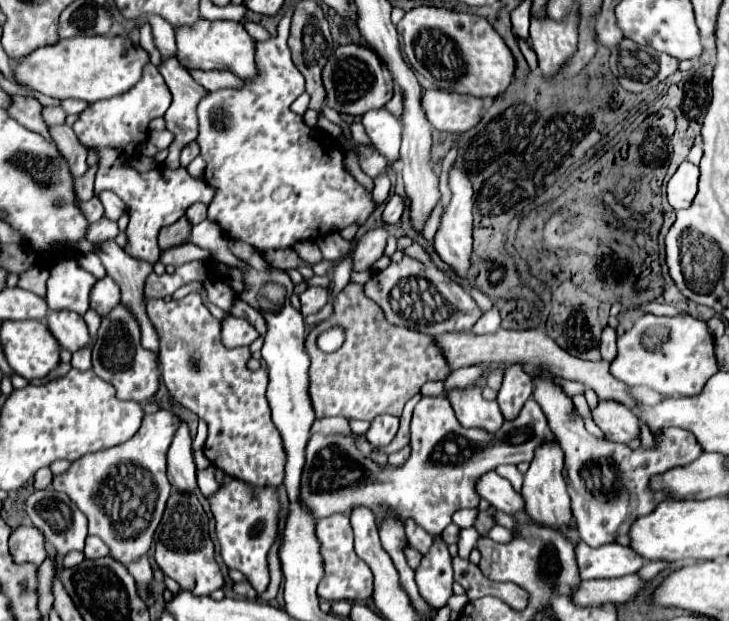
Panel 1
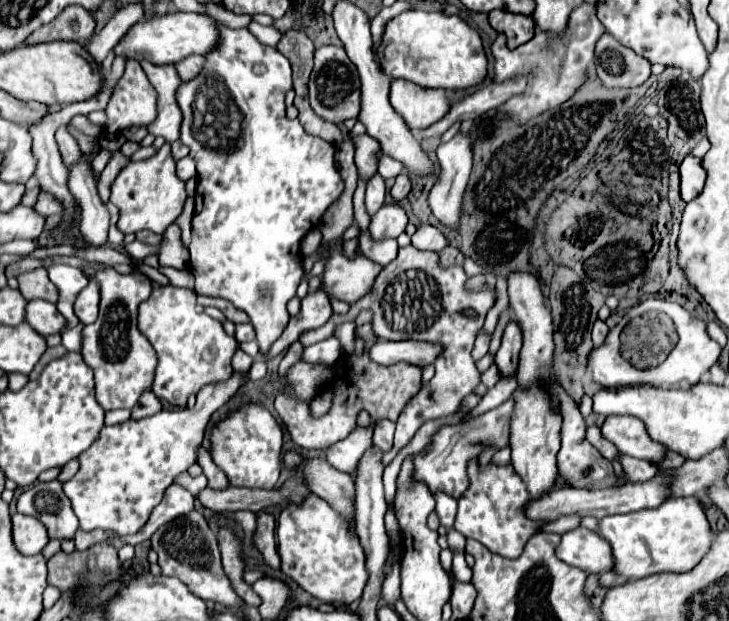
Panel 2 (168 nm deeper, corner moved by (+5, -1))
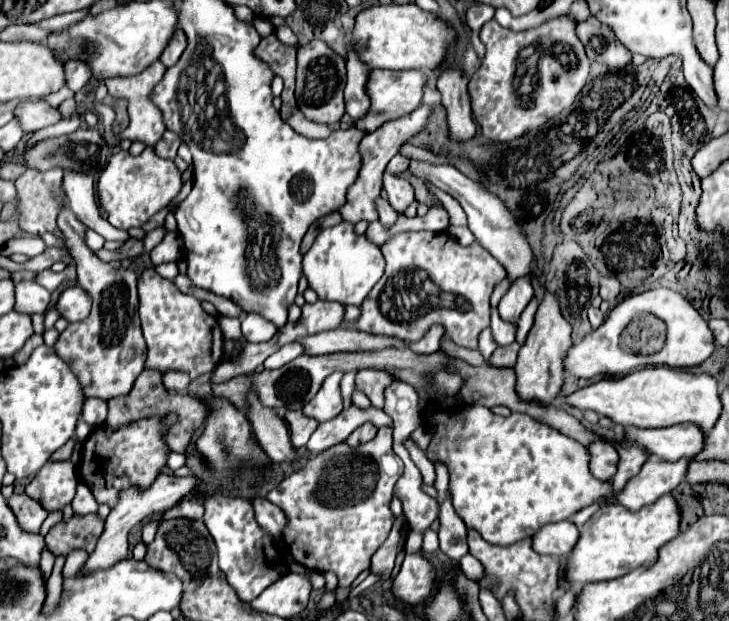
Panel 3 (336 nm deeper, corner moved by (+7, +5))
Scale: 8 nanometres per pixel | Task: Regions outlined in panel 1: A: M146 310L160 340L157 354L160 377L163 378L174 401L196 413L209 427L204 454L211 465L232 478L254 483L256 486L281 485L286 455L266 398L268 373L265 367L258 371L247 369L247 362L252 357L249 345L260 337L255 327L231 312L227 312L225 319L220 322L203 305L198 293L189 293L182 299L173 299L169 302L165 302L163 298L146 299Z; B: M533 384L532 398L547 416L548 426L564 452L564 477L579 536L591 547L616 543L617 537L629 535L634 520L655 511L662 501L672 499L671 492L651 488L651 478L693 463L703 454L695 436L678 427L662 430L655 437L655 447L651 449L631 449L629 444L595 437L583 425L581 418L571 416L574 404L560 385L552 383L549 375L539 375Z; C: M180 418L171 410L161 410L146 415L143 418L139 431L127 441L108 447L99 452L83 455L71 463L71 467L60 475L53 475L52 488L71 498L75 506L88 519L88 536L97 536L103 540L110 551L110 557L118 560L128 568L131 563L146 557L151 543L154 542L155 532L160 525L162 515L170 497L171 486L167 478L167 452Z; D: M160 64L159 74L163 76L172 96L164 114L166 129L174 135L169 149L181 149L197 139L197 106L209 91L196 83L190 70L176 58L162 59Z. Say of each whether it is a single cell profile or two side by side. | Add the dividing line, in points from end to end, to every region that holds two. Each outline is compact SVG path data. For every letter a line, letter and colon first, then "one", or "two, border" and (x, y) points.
A: two, border (220, 322), (221, 342), (226, 347), (248, 346)
B: one
C: one
D: one

